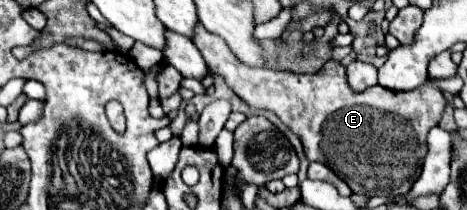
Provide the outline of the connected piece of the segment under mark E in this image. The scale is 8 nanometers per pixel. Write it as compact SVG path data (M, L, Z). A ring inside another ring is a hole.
M200 22L196 24L192 42L200 50L202 58L206 60L208 68L214 74L220 74L226 78L228 86L252 108L256 110L272 110L278 114L278 118L292 128L296 136L300 136L306 156L310 162L320 162L334 170L350 188L368 188L368 190L410 190L416 178L422 170L422 160L426 156L426 134L432 126L436 126L442 118L446 100L442 90L434 84L434 80L424 82L424 86L418 86L410 92L392 92L384 90L382 86L370 86L364 92L352 92L346 76L344 66L340 62L326 62L324 68L318 74L290 74L280 72L272 68L250 68L242 66L242 62L236 62L236 56L232 50L228 50L228 44L204 30Z

